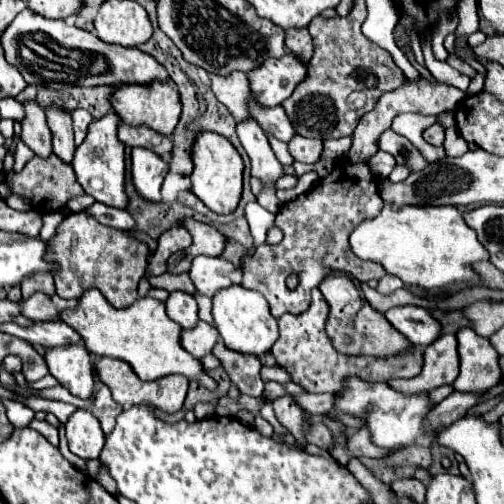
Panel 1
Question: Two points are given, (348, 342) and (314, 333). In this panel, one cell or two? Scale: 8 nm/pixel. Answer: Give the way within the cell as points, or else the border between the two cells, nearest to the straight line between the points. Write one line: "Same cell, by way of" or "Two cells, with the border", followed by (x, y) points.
Two cells, with the border (318, 288), (329, 307), (325, 330), (334, 349), (338, 353), (386, 358), (403, 355), (413, 346)

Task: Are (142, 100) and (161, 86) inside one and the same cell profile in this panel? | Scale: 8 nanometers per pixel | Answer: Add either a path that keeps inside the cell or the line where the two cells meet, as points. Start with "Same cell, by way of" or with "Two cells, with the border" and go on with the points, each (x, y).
Same cell, by way of (152, 98)

